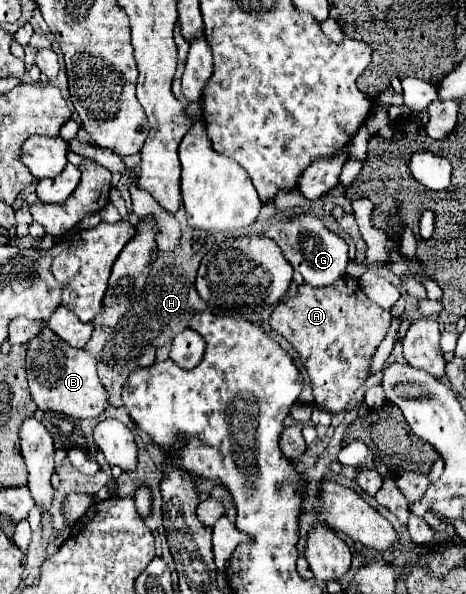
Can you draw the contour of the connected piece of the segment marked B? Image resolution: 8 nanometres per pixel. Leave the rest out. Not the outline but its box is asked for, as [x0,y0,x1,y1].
[27,325,109,419]

